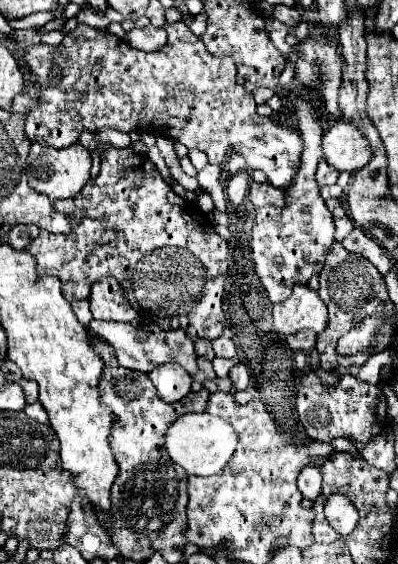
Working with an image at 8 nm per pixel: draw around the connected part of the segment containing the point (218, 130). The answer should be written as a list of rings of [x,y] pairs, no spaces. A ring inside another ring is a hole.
[[[185,22],[165,24],[167,44],[155,52],[143,52],[129,46],[125,40],[117,40],[117,36],[107,30],[97,30],[87,24],[79,24],[71,34],[63,38],[59,46],[35,44],[25,50],[25,64],[33,72],[37,84],[41,86],[39,108],[31,110],[25,120],[25,134],[31,142],[67,148],[75,144],[81,136],[81,130],[101,130],[101,128],[117,128],[121,132],[131,130],[147,130],[157,132],[155,136],[169,136],[181,142],[187,148],[197,148],[207,154],[209,164],[221,164],[225,152],[233,148],[243,154],[247,160],[247,170],[261,170],[267,174],[269,182],[275,188],[293,186],[293,176],[301,164],[303,140],[297,132],[273,124],[267,116],[259,116],[255,112],[257,104],[253,94],[247,92],[237,82],[237,68],[231,56],[211,56],[205,44],[189,30]],[[51,62],[55,62],[63,70],[63,80],[57,86],[49,84]]]

